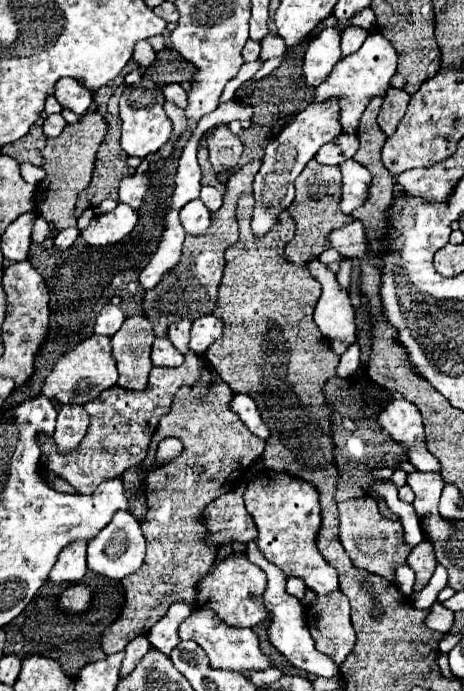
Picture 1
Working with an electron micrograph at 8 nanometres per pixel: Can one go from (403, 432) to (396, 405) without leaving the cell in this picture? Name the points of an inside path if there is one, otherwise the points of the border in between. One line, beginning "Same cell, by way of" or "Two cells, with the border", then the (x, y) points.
Same cell, by way of (399, 419)

